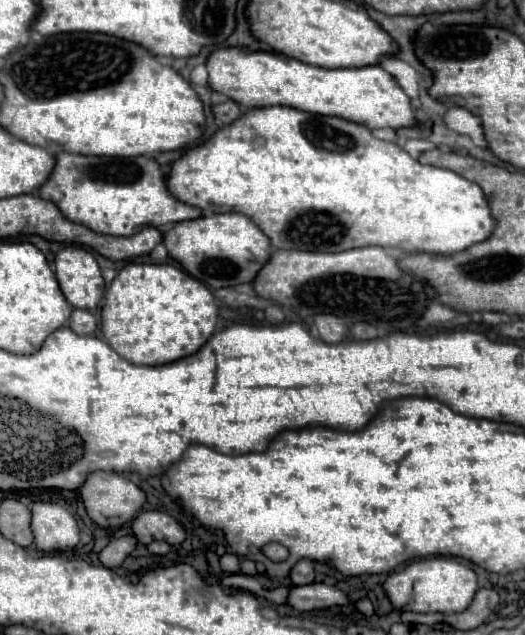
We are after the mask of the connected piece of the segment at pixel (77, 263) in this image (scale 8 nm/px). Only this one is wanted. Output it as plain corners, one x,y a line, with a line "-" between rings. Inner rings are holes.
66,246
56,254
54,264
66,300
74,308
94,310
104,294
104,278
92,252
82,246

